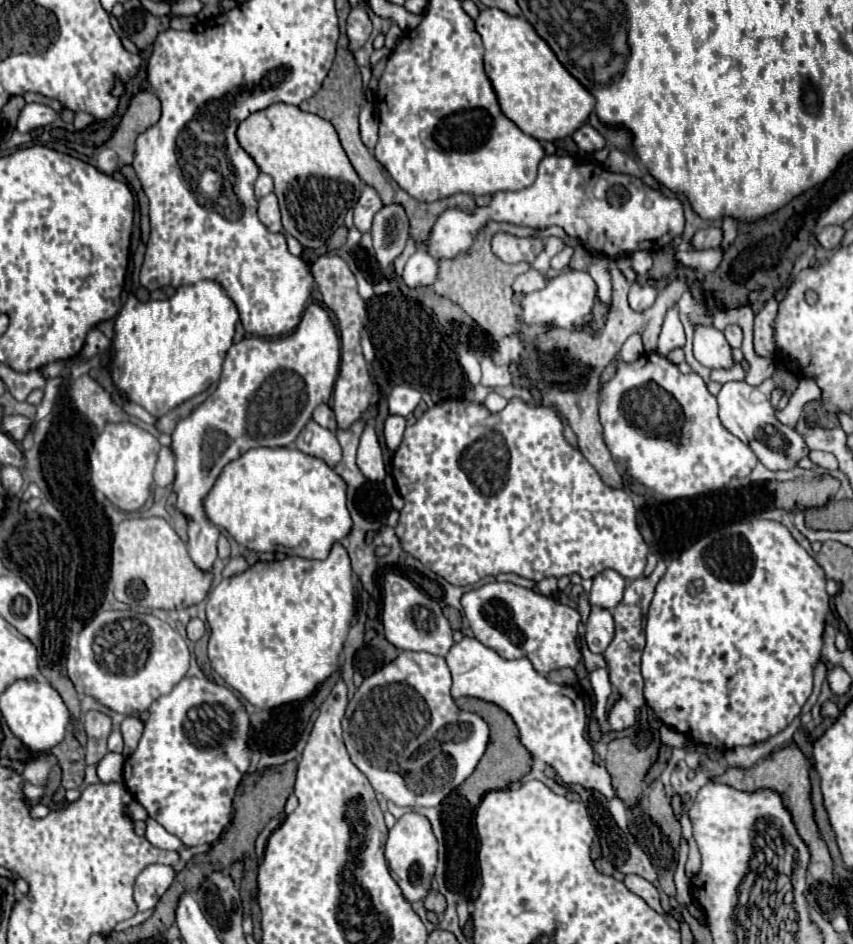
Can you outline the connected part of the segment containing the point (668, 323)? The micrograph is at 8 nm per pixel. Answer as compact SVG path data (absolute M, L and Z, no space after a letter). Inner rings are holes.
M674 305L670 307L670 311L666 311L662 333L658 339L658 353L668 355L668 351L672 351L674 347L682 347L682 345L684 345L684 329L678 319L678 307Z

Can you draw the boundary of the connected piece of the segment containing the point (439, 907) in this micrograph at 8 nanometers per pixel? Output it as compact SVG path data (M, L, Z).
M430 891L430 893L426 895L426 899L424 899L424 907L426 907L426 911L434 911L436 915L440 915L440 913L444 913L444 909L446 909L446 899L444 899L440 893Z

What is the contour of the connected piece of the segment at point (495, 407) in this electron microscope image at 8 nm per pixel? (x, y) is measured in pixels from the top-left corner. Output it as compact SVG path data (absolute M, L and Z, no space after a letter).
M490 393L488 399L484 401L484 405L488 407L490 413L498 413L498 411L502 411L502 407L506 405L506 399L502 399L502 397L496 395L496 393Z

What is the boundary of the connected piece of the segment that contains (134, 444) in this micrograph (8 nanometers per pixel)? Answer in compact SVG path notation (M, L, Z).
M108 423L102 435L94 441L94 451L90 455L92 485L122 511L142 509L150 499L158 449L158 439L148 431L132 423Z

